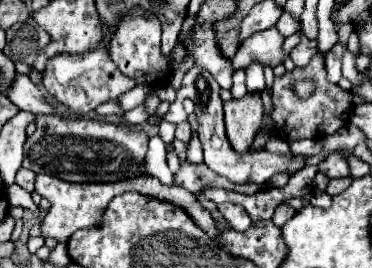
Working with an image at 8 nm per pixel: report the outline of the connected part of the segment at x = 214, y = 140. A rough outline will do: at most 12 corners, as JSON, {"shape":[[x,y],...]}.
{"shape":[[200,66],[178,98],[196,106],[204,163],[242,184],[294,174],[306,156],[238,154],[224,132],[220,86]]}

